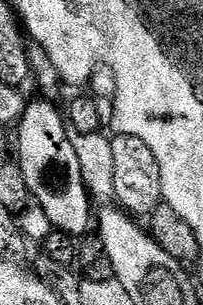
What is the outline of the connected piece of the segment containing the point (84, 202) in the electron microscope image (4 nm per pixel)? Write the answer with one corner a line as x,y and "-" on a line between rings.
51,101
26,102
23,118
17,122
19,129
19,157
21,175
29,187
34,204
43,208
43,213
54,228
68,233
70,237
82,238
93,225
93,198
87,192
87,184
81,175
81,162
69,136
69,126
64,114

